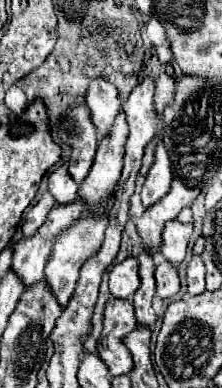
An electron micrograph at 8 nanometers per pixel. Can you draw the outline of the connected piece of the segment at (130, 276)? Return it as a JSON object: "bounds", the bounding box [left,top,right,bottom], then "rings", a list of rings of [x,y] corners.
{"bounds":[109,257,139,299],"rings":[[[127,257],[125,261],[117,263],[109,273],[109,289],[113,297],[119,299],[133,299],[131,295],[137,291],[139,285],[139,261],[135,257]]]}

